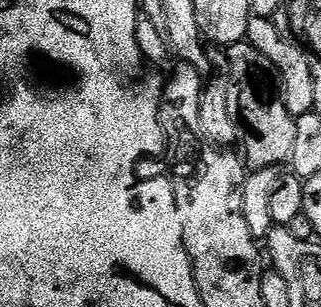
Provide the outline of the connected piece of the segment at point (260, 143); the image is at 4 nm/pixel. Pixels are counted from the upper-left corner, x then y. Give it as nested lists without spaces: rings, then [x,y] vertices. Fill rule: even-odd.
[[[245,40],[225,50],[230,60],[230,77],[238,81],[227,88],[228,105],[237,129],[237,140],[242,145],[241,156],[251,170],[273,169],[289,162],[296,143],[296,119],[286,110],[281,96],[266,80],[272,77],[274,65]]]

